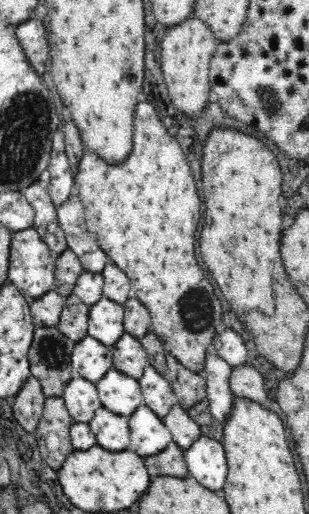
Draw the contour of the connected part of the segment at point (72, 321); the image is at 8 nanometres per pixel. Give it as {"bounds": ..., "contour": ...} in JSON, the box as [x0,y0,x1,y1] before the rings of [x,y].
{"bounds":[57,293,89,341],"contour":[[[72,293],[65,298],[57,329],[66,338],[81,341],[87,337],[88,317],[89,306]]]}

